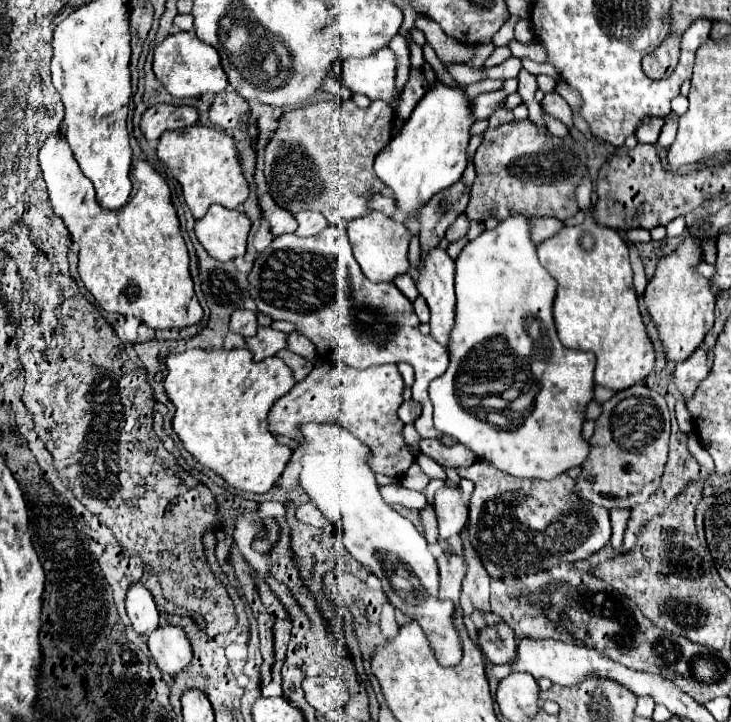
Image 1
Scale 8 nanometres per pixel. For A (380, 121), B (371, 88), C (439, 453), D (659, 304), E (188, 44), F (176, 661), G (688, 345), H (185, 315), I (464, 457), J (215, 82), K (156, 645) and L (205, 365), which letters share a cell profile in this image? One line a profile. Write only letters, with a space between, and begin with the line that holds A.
A
B
C I
D G
E J
F K
H
L

